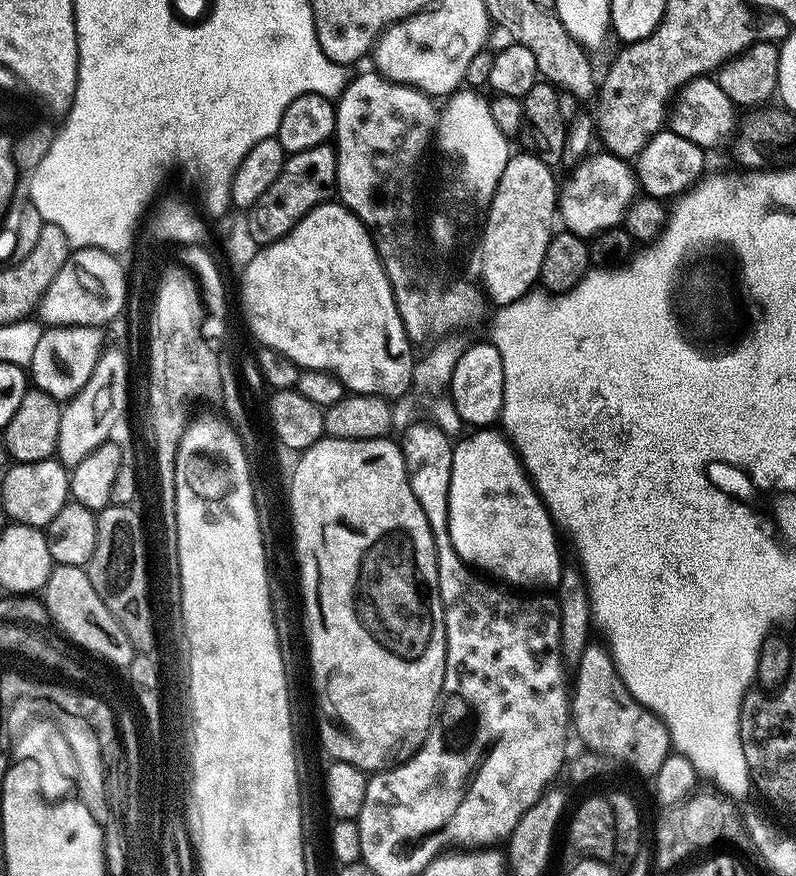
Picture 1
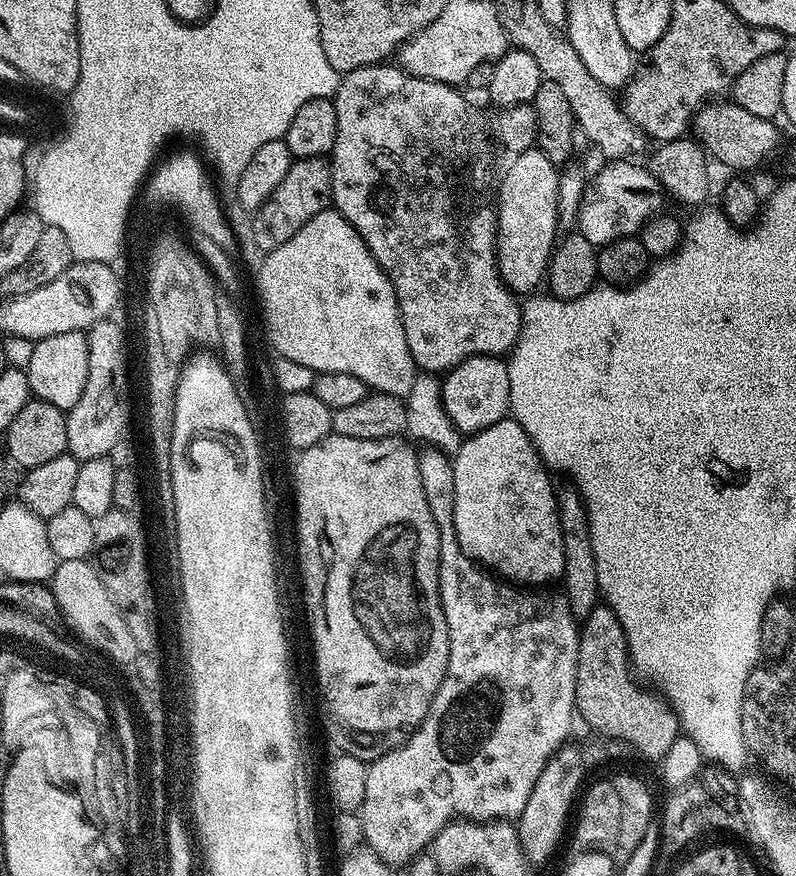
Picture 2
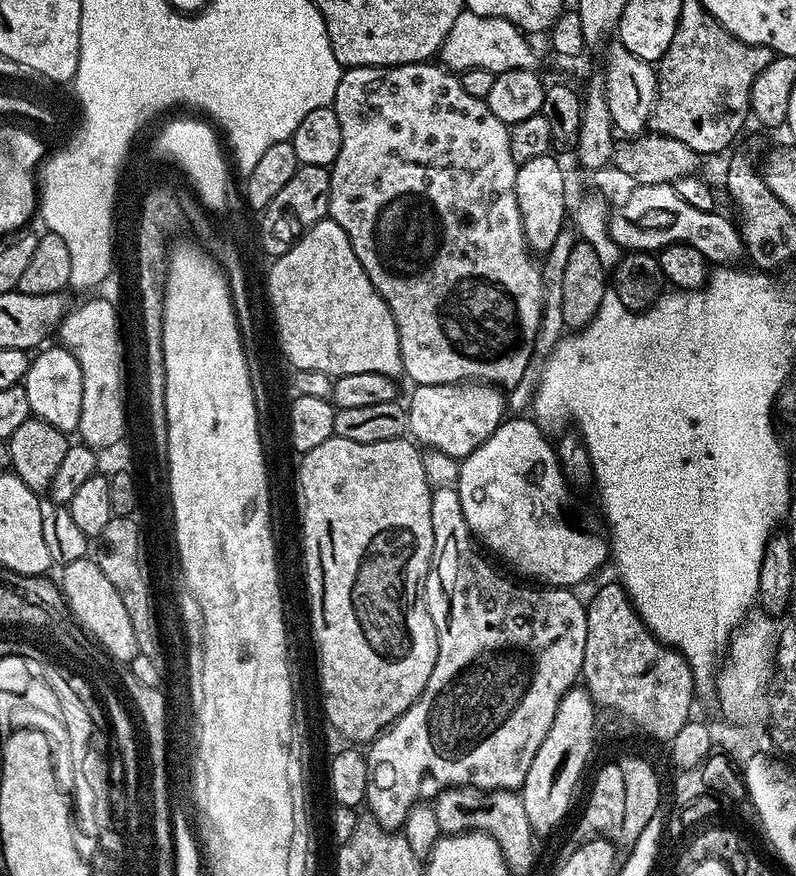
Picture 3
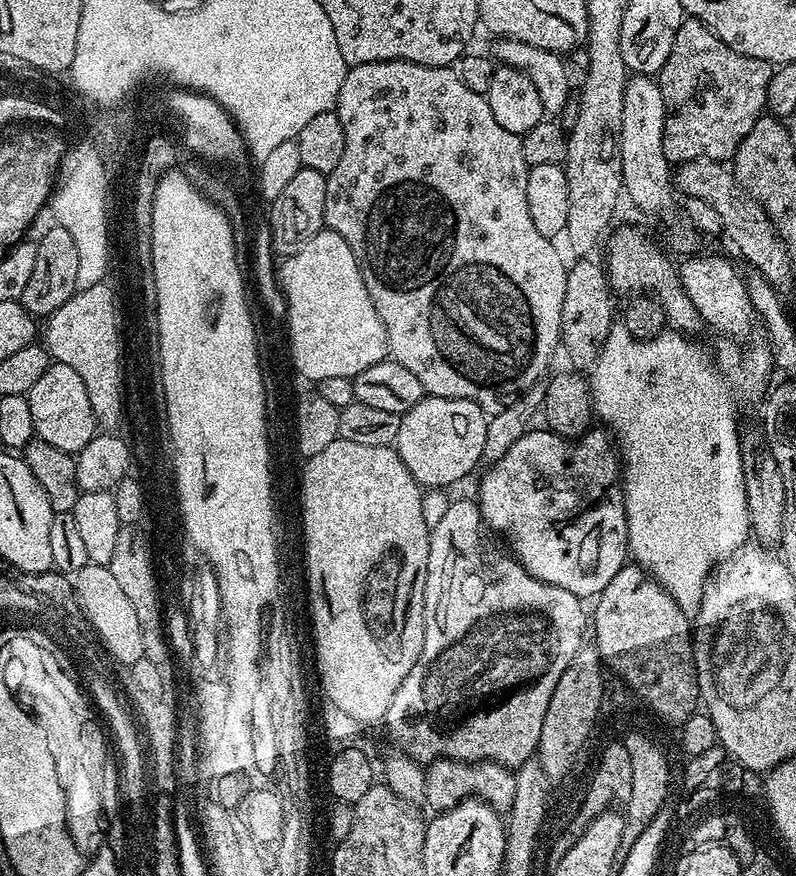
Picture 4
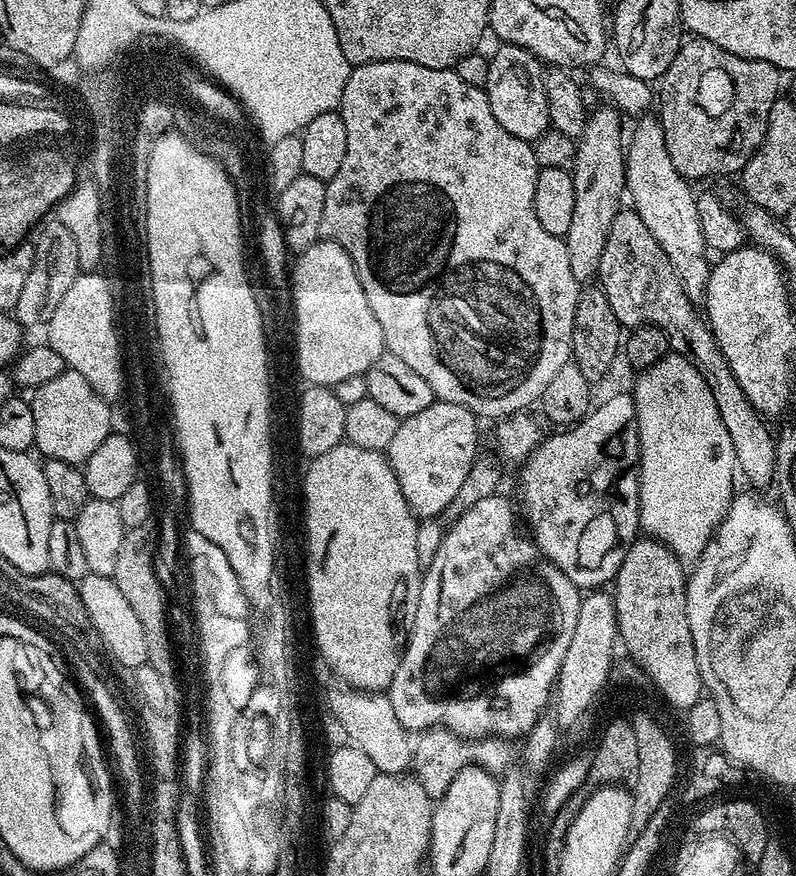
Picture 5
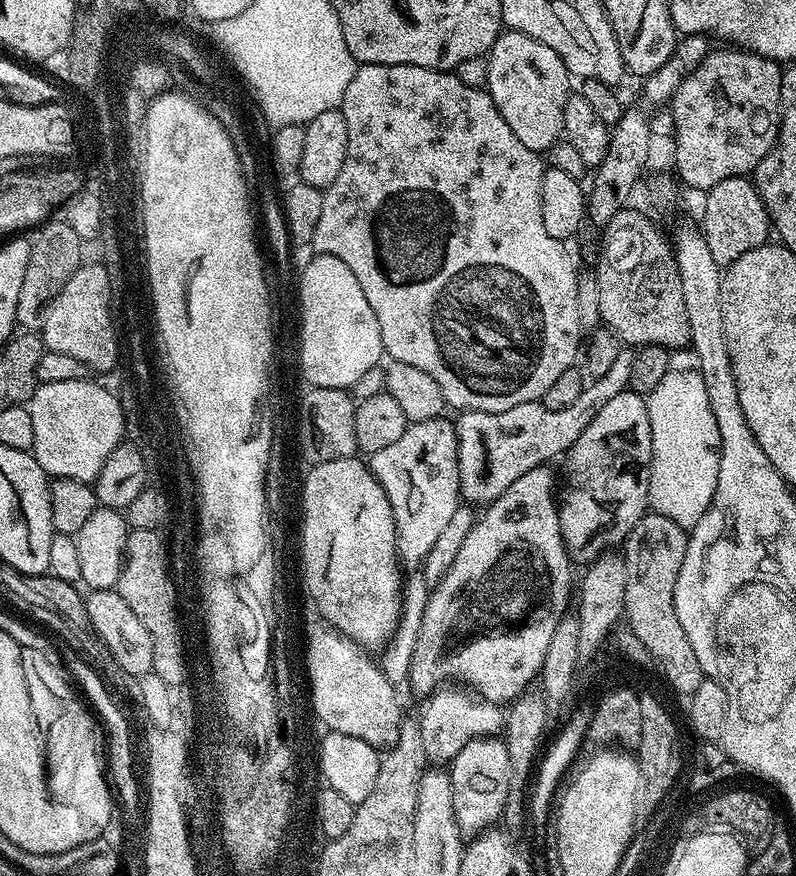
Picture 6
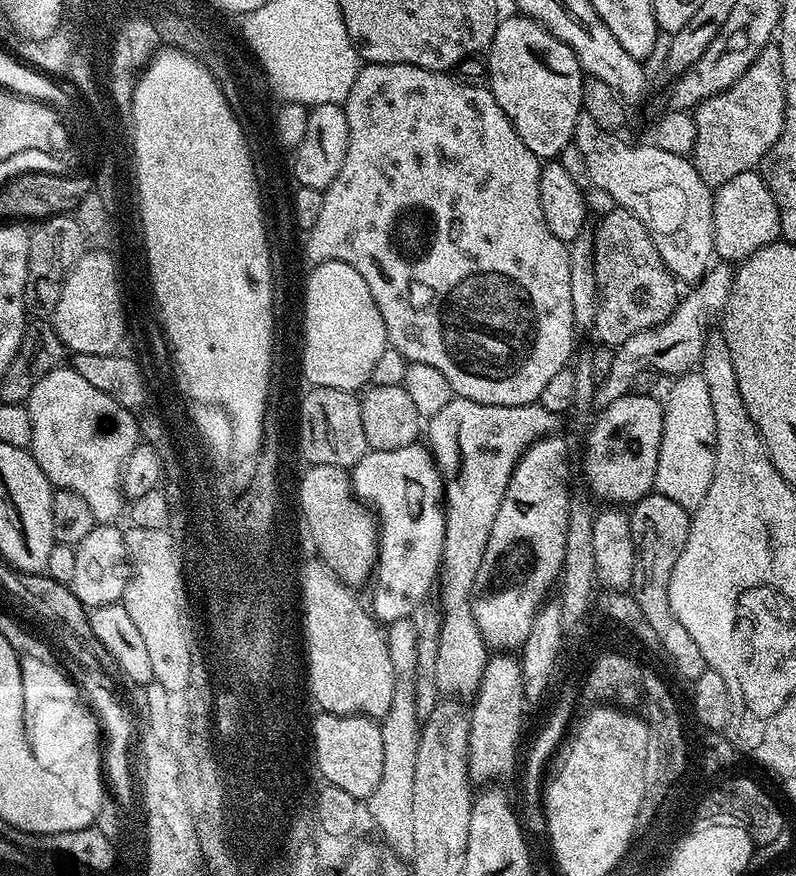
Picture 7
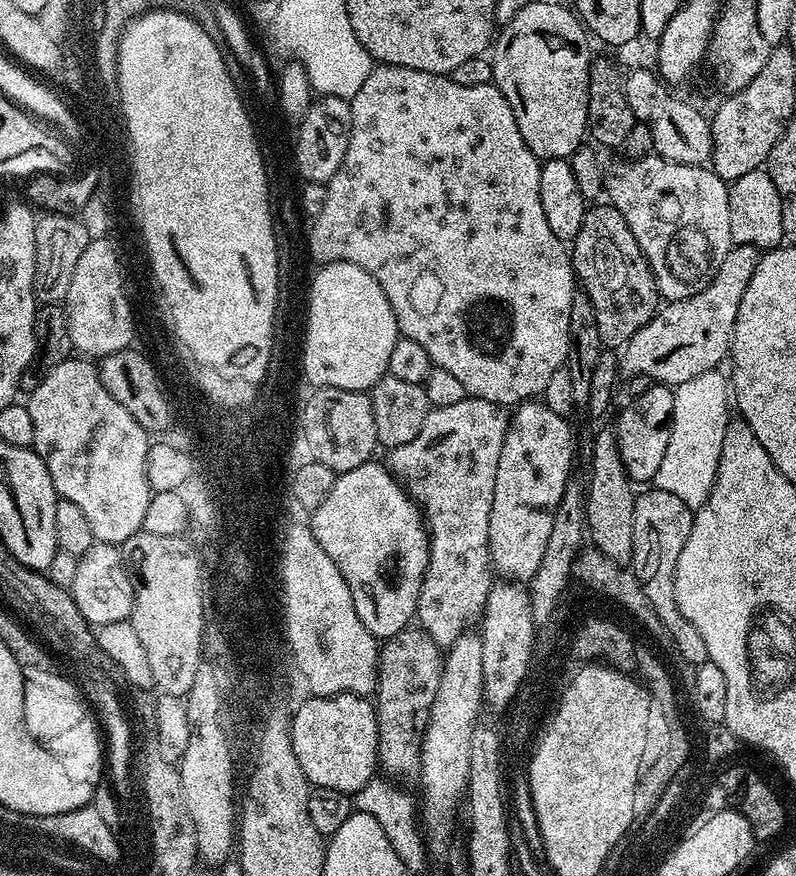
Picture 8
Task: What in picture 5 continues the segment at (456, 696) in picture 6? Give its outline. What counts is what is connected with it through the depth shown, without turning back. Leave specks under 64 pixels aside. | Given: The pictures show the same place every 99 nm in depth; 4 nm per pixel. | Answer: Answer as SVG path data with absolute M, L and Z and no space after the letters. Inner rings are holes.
M433 728L421 736L424 737L420 741L416 740L414 744L414 776L431 798L444 796L456 775L469 766L485 768L493 774L503 773L509 767L508 759L511 758L512 752L508 749L507 739L466 740L446 728Z

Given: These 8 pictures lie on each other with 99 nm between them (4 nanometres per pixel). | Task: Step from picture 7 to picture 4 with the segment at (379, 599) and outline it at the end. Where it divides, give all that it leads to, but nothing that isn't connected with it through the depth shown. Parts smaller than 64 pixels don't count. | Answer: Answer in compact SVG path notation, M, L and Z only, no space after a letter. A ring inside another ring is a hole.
M425 395L409 412L403 413L394 447L417 484L425 489L444 488L447 484L456 484L463 476L470 475L475 470L476 463L483 461L488 422L489 417L484 409L472 400Z

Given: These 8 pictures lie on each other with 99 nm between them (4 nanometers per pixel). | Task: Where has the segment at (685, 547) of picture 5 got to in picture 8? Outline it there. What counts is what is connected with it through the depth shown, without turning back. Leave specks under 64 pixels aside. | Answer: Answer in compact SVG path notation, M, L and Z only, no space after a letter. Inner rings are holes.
M713 370L690 378L674 388L674 418L670 430L670 446L662 466L658 466L655 487L682 498L693 510L701 508L716 481L722 446L730 419L730 384L723 371Z

